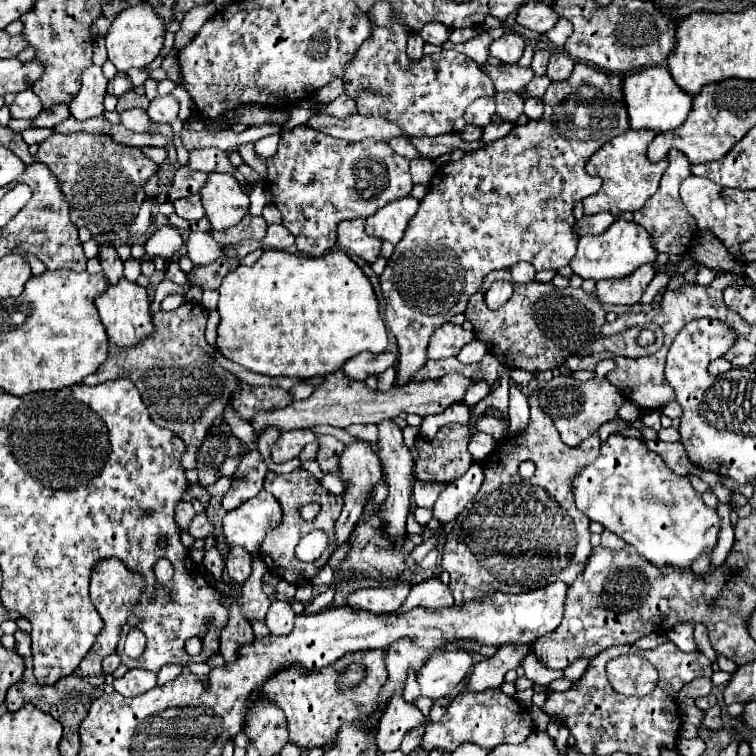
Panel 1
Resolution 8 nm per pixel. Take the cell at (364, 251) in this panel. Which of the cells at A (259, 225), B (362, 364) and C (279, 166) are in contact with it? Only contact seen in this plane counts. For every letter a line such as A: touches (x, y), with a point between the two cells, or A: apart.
A: apart
B: apart
C: touches (343, 221)

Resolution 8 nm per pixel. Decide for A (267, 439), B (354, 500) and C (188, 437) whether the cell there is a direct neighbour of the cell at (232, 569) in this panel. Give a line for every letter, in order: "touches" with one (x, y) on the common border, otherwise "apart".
A: apart
B: apart
C: apart

